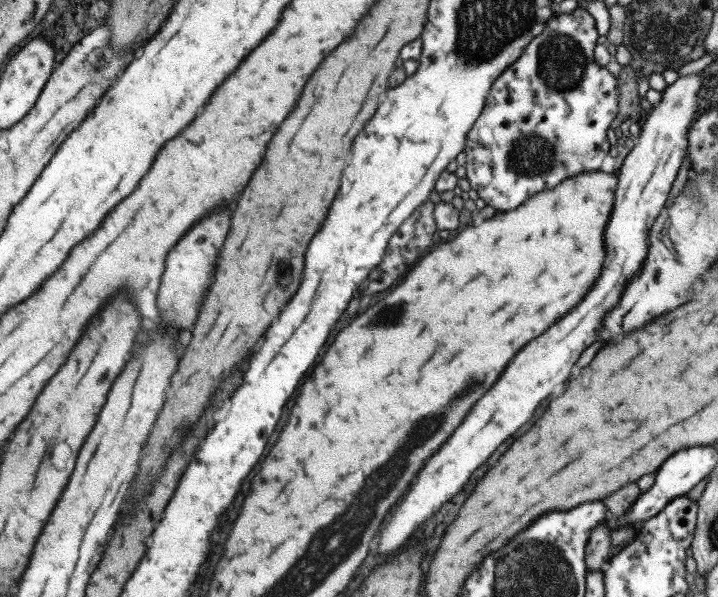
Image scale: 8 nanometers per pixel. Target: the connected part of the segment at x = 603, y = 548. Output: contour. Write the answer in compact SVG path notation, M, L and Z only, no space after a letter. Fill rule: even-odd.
M606 520L598 522L590 530L590 535L584 548L584 561L587 571L601 570L611 556L609 534Z

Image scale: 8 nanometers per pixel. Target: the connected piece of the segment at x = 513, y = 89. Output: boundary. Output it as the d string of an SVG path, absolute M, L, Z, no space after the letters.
M577 6L575 10L569 13L554 15L553 18L545 24L541 31L529 44L522 50L522 53L512 62L503 72L491 83L489 92L486 96L482 111L467 131L465 139L465 148L462 150L465 154L465 177L468 180L471 190L475 190L477 196L491 206L494 212L513 210L527 198L535 193L541 192L557 186L562 180L575 176L579 173L589 171L599 171L603 157L609 150L607 136L605 132L610 128L611 121L617 114L617 95L616 78L609 73L605 67L595 64L593 49L597 40L597 31L594 20L582 6Z

